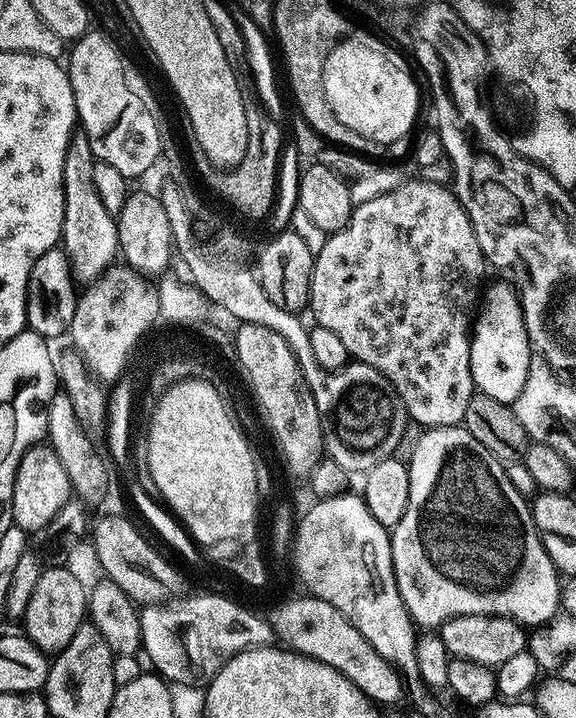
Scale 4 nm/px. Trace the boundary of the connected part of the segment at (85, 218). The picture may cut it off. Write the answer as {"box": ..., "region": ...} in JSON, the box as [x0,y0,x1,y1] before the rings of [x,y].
{"box":[62,134,120,282],"region":[[[83,134],[73,135],[68,142],[66,162],[64,163],[64,234],[62,249],[68,256],[69,266],[77,281],[91,282],[99,279],[114,264],[118,256],[120,239],[116,233],[116,217],[109,214],[106,206],[102,206],[102,198],[98,198],[98,190],[94,190],[94,166],[96,157],[90,150],[90,142]]]}

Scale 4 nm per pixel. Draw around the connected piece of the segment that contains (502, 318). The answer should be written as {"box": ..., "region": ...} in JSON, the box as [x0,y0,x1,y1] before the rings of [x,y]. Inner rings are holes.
{"box":[470,284,532,405],"region":[[[490,284],[483,289],[470,328],[470,374],[479,391],[490,394],[490,398],[498,398],[503,404],[515,405],[518,394],[522,394],[522,386],[526,386],[526,374],[532,361],[524,308],[517,289],[515,292],[508,284]]]}

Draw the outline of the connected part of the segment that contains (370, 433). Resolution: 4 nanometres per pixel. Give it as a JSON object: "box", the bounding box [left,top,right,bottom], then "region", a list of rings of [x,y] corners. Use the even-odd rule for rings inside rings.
{"box":[300,358,410,452],"region":[[[308,358],[301,361],[300,369],[314,394],[314,402],[320,407],[325,429],[332,431],[333,428],[337,438],[346,447],[364,452],[367,448],[378,447],[383,440],[388,440],[392,448],[399,446],[404,436],[404,423],[409,423],[410,417],[394,386],[377,368],[349,362],[343,368],[331,372]],[[343,404],[352,412],[360,411],[360,416],[340,416]]]}

